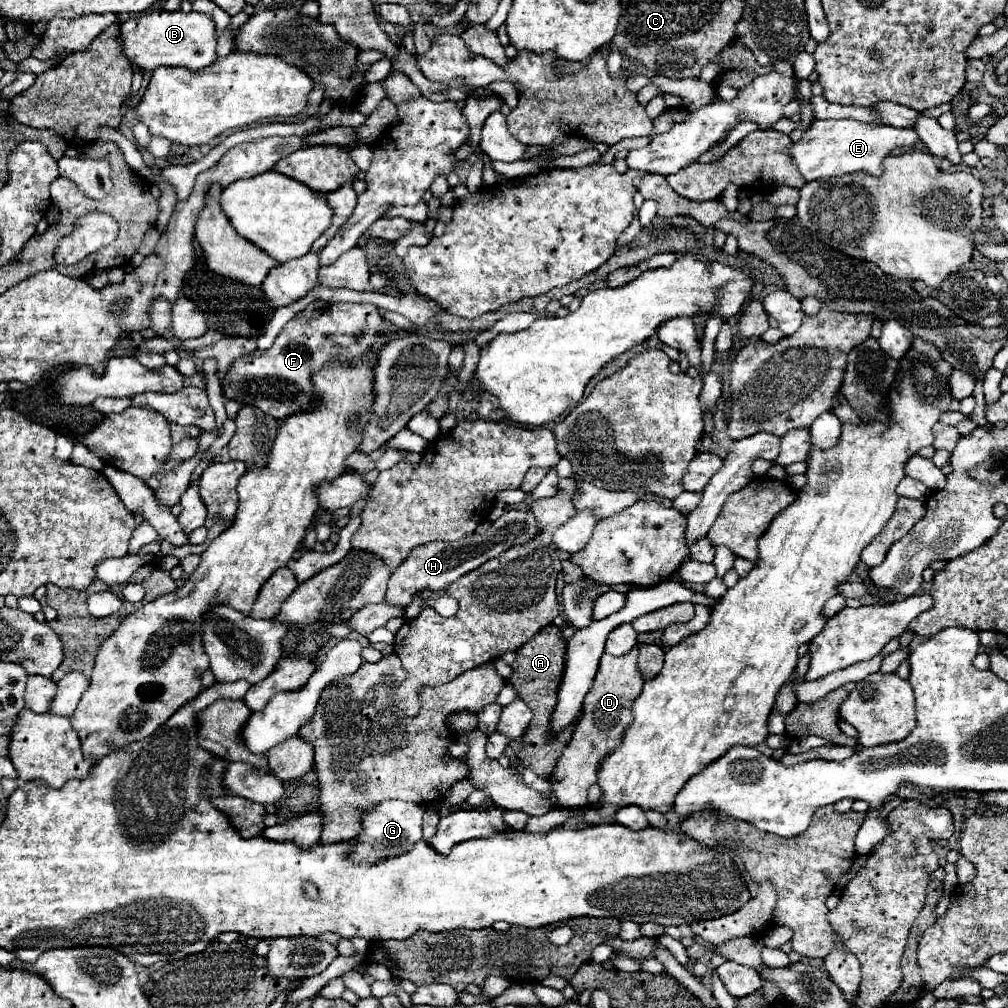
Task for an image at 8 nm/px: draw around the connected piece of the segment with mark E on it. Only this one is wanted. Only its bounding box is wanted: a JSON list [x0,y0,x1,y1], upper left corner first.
[789,120,921,182]

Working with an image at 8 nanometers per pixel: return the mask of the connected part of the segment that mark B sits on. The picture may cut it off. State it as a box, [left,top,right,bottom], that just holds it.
[119,10,217,72]

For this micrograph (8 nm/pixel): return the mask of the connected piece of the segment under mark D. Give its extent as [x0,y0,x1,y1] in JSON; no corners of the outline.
[547,646,643,808]

